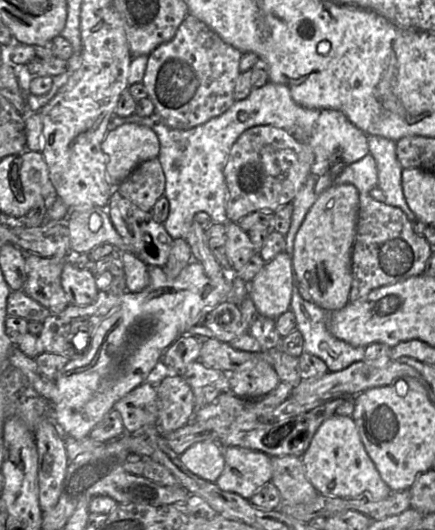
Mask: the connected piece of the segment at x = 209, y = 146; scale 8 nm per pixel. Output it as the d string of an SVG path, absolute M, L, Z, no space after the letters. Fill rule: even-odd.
M267 82L260 88L253 88L249 96L234 104L219 116L186 130L172 129L165 125L160 116L153 113L148 117L132 114L128 117L113 115L108 131L126 123L136 123L151 128L160 143L158 159L165 174L165 197L169 201L169 215L163 226L174 239L186 239L188 231L198 212L207 213L213 224L226 224L227 185L224 168L230 151L247 129L258 125L271 125L286 130L297 141L312 148L315 160L307 179L292 200L293 212L290 228L285 236L285 252L293 255L295 236L311 206L318 196L332 185L352 184L359 193L368 193L378 184L377 166L369 153L367 135L357 128L342 112L334 109L308 109L298 105L291 97L286 85ZM341 161L346 164L340 173L332 178L331 166Z

